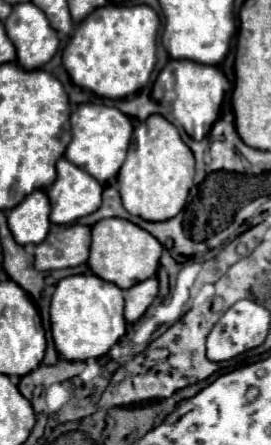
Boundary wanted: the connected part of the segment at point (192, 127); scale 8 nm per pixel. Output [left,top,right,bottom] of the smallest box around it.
[151,59,229,141]

